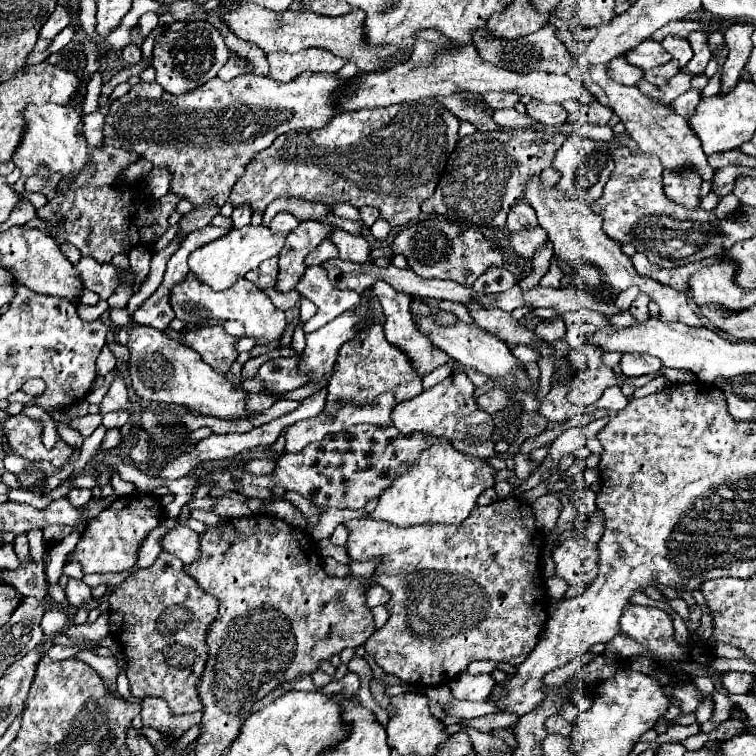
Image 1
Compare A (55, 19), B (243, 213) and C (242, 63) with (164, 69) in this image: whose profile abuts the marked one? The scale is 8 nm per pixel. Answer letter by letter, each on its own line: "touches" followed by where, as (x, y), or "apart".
A: apart
B: apart
C: touches (224, 63)

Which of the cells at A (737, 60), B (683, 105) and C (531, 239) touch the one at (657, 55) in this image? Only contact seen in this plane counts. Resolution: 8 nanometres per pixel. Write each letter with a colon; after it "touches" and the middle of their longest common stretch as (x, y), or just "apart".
A: apart
B: apart
C: apart

